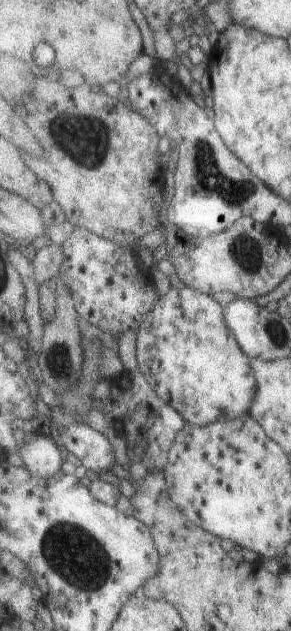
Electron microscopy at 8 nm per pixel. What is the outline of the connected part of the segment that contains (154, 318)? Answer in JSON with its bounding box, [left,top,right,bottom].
[139,287,260,426]

